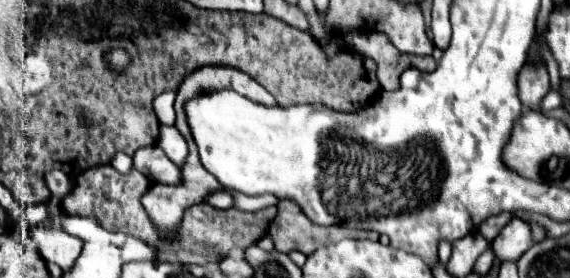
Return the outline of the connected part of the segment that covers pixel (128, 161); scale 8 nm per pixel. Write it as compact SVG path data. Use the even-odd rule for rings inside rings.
M117 152L115 156L113 156L111 164L115 166L115 170L119 170L119 172L123 172L123 174L129 174L129 172L133 170L133 158L122 152Z

